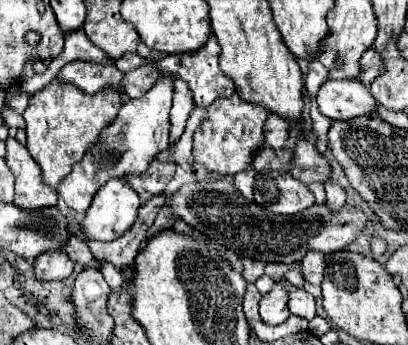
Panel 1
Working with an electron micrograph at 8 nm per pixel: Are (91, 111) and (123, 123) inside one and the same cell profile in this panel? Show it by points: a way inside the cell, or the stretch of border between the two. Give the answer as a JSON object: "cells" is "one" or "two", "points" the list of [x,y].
{"cells":"two","points":[[75,164],[80,162],[88,148],[91,148],[98,141],[100,132],[114,121],[120,108],[123,106],[125,98]]}

